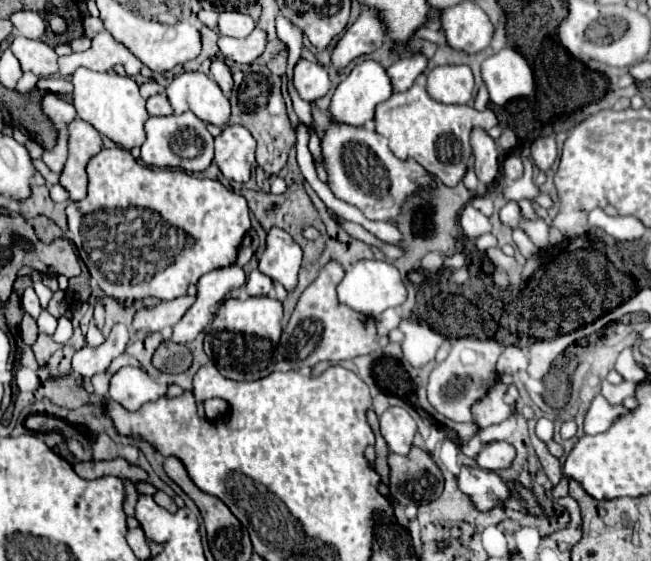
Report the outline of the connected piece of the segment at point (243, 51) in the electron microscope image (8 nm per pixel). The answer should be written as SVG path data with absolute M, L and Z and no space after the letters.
M255 29L253 35L235 39L235 37L219 37L217 41L223 59L235 63L253 63L265 49L265 33Z

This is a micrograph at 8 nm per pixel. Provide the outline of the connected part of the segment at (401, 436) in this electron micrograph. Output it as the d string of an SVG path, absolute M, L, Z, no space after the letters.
M389 407L379 417L379 423L381 423L381 435L389 451L397 455L407 455L413 443L413 435L417 431L417 425L411 419L411 415L401 407Z

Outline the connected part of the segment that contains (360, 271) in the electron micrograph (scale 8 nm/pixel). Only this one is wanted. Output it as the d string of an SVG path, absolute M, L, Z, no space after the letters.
M371 259L371 261L357 261L343 277L343 281L337 287L337 295L339 301L349 305L353 311L363 313L363 315L371 315L377 317L379 313L383 313L389 307L399 307L403 305L407 293L405 293L405 285L401 281L399 271L387 263L387 261L379 261L379 259Z

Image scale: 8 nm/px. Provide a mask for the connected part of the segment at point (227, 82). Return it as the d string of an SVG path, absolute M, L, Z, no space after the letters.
M213 61L213 63L211 63L211 79L219 85L219 89L221 89L227 97L231 97L233 79L231 79L229 67L227 67L223 61Z

